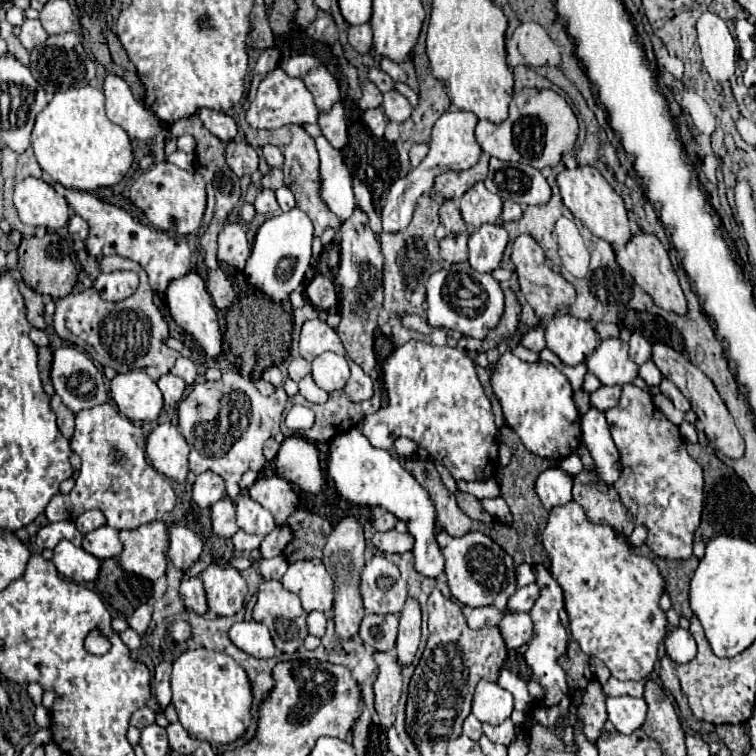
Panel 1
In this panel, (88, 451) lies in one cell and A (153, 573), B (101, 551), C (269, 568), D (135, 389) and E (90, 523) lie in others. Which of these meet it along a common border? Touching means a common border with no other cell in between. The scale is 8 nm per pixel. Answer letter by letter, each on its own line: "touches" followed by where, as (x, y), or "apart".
A: touches (140, 524)
B: touches (112, 527)
C: apart
D: touches (122, 414)
E: touches (91, 509)

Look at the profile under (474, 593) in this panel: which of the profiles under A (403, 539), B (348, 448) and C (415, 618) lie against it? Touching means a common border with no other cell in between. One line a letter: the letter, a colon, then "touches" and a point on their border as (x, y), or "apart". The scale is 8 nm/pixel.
A: apart
B: touches (441, 551)
C: apart

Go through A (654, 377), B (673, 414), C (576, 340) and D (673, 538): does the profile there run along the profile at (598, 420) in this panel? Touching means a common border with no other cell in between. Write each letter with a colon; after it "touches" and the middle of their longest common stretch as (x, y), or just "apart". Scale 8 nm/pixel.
A: apart
B: apart
C: apart
D: touches (615, 447)

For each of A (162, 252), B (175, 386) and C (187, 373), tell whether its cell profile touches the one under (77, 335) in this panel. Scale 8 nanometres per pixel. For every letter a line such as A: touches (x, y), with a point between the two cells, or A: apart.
A: touches (135, 262)
B: touches (163, 374)
C: touches (175, 363)

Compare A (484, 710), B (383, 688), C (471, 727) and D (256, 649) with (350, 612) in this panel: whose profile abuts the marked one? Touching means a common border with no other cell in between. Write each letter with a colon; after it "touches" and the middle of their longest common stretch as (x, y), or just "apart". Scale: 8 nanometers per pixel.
A: apart
B: apart
C: apart
D: apart

